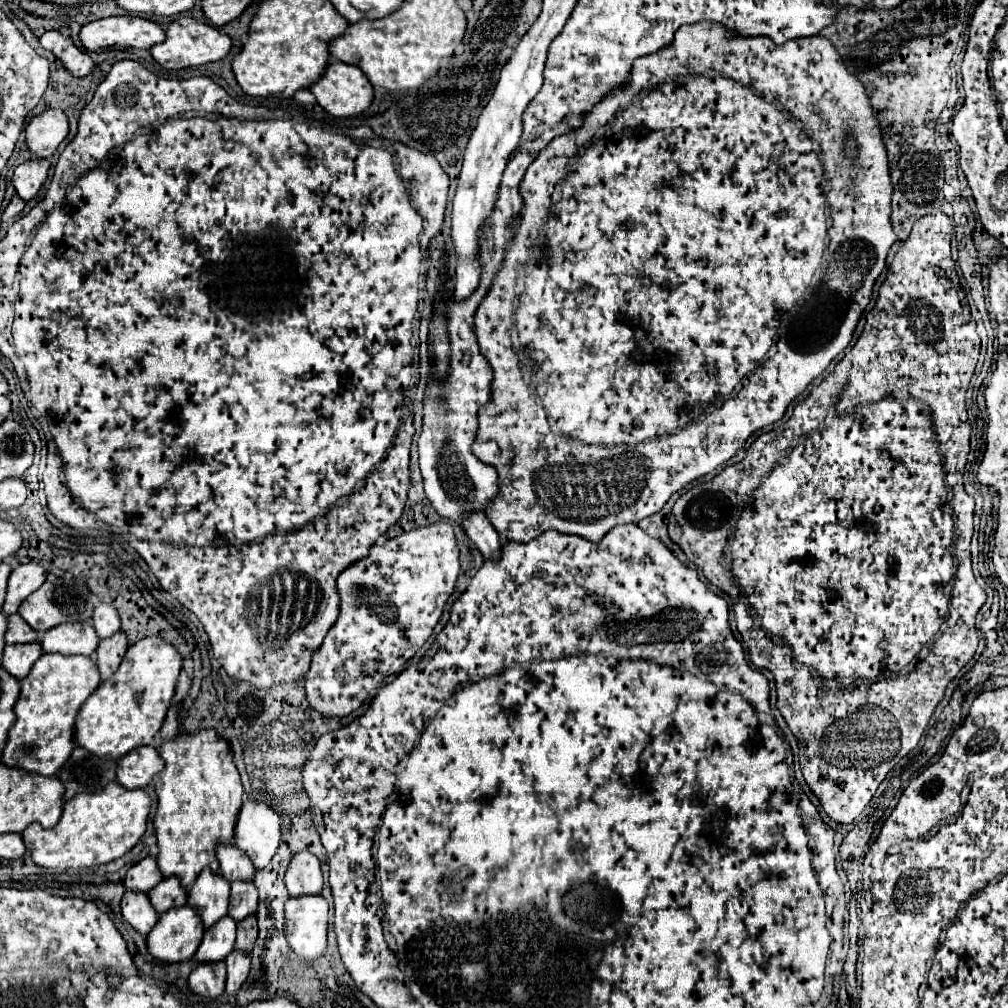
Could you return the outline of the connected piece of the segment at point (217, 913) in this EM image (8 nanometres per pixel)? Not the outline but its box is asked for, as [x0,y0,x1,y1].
[187,869,229,927]

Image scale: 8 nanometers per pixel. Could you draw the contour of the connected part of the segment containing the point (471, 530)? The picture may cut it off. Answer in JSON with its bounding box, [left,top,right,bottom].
[465,513,501,561]

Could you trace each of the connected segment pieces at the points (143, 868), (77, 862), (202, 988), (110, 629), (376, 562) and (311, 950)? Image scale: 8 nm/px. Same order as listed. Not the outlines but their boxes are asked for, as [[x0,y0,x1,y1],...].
[[125,857,163,891],[23,781,151,869],[189,963,225,999],[93,603,121,639],[303,521,459,717],[285,895,327,959]]

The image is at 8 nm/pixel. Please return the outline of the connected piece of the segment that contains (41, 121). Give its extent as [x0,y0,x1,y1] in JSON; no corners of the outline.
[25,109,69,159]

